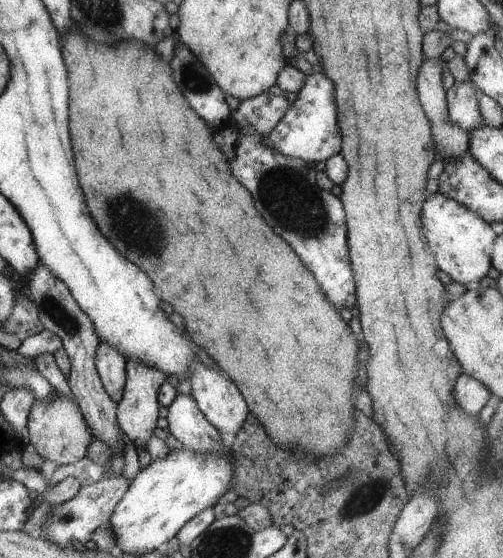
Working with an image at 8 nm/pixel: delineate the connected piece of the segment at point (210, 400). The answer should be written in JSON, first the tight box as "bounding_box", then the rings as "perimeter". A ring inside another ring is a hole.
{"bounding_box":[189,359,248,435],"perimeter":[[[198,359],[193,360],[193,364],[189,369],[189,377],[192,386],[191,396],[197,403],[198,409],[204,414],[206,420],[208,420],[222,435],[224,433],[238,433],[244,421],[246,421],[246,415],[248,415],[248,407],[246,407],[246,401],[242,397],[242,393],[238,391],[238,387],[222,373],[218,373],[210,367],[205,366]]]}

